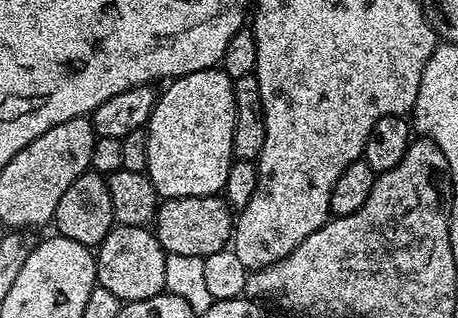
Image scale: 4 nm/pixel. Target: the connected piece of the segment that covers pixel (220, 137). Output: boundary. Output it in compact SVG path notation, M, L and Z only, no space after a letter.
M220 67L204 68L170 79L164 88L147 125L145 172L149 180L161 198L218 195L235 159L233 79Z

